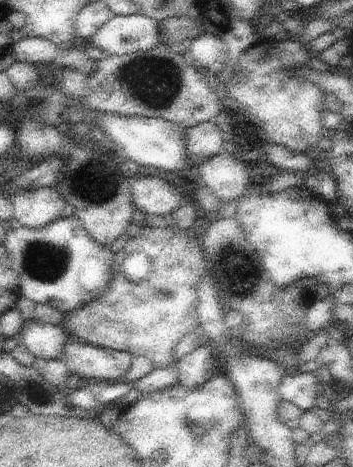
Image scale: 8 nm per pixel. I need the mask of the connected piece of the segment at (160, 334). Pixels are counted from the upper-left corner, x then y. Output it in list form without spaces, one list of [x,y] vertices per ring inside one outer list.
[[[176,225],[162,227],[162,229],[140,227],[140,229],[132,231],[132,237],[126,241],[126,245],[118,253],[114,253],[112,273],[116,277],[120,273],[122,259],[132,251],[144,253],[148,257],[148,261],[152,265],[148,279],[140,285],[128,285],[124,281],[124,277],[118,279],[116,285],[110,285],[108,293],[102,293],[100,297],[88,301],[80,309],[72,309],[72,311],[64,313],[60,327],[64,329],[66,335],[70,335],[70,337],[74,335],[76,339],[84,339],[86,343],[90,343],[90,347],[124,351],[132,357],[144,357],[158,369],[164,369],[168,365],[178,365],[178,359],[174,359],[174,349],[176,349],[178,341],[184,335],[198,331],[198,327],[200,327],[200,321],[198,321],[198,283],[200,283],[202,273],[206,273],[204,253],[200,249],[200,243],[192,241],[188,237],[188,233],[184,229],[178,229]]]

